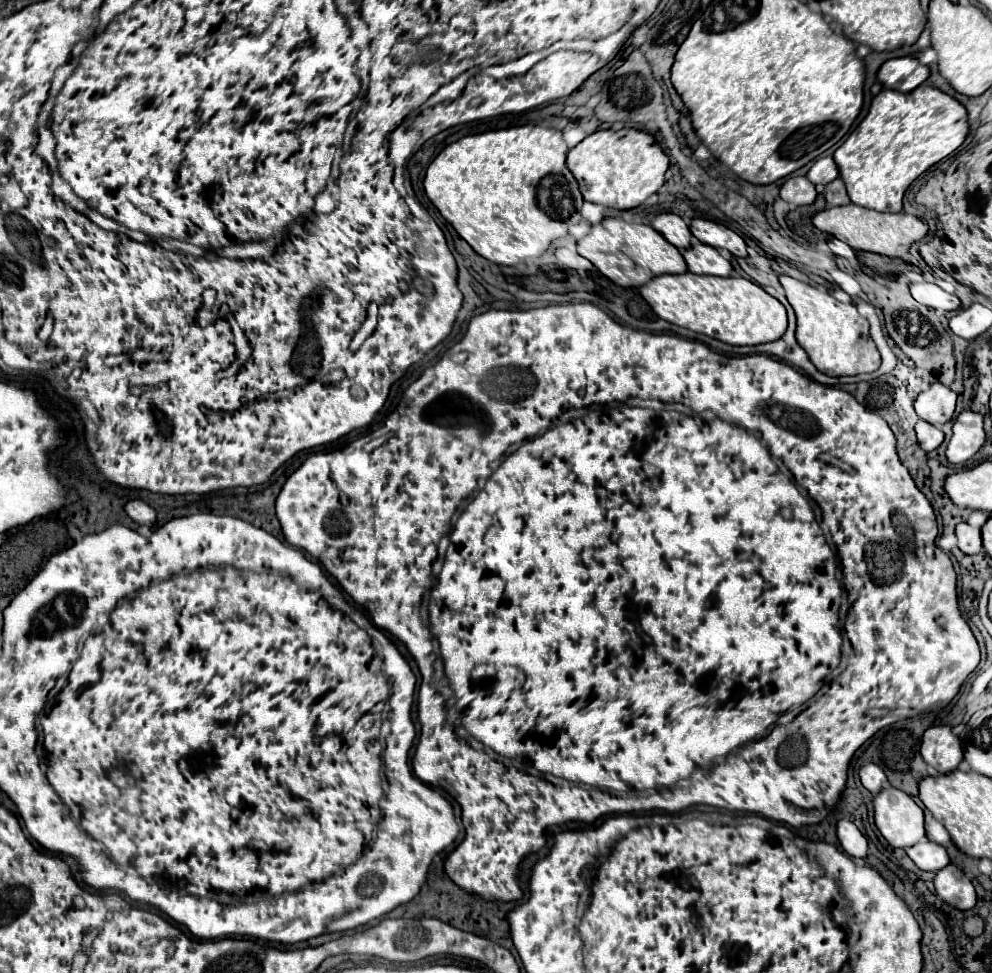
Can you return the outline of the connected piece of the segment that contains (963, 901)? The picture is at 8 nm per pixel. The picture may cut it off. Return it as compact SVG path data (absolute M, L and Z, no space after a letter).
M954 864L936 872L934 888L936 888L936 896L940 896L952 908L972 910L976 906L976 892L972 882Z

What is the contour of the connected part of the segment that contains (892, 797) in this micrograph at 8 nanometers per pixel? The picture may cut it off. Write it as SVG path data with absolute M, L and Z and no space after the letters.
M892 786L874 798L874 822L894 848L910 848L926 838L922 808L908 794Z

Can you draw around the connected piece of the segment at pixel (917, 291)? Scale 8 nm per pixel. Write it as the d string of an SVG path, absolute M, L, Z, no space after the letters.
M928 282L910 284L910 292L912 292L916 302L930 306L930 308L936 308L936 310L958 310L960 308L958 296L944 292L936 284L928 284Z

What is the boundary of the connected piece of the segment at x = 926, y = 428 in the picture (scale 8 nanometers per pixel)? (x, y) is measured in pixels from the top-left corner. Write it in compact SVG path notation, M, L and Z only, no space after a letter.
M918 420L914 430L916 430L916 436L918 436L918 444L920 444L920 448L924 452L936 450L942 444L942 440L944 440L942 430L932 426L932 424L928 424L928 422L924 422L924 420Z

